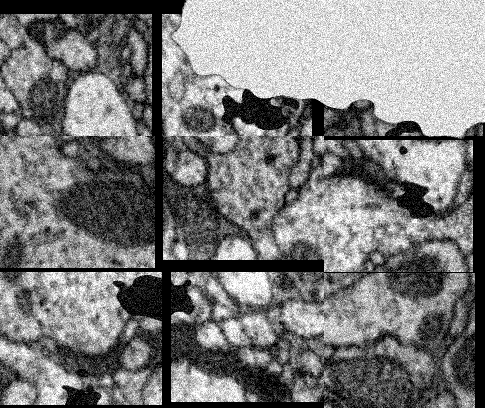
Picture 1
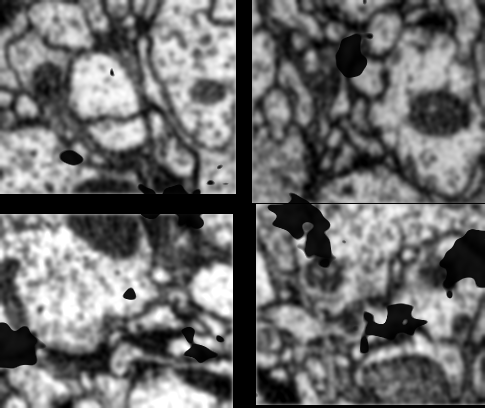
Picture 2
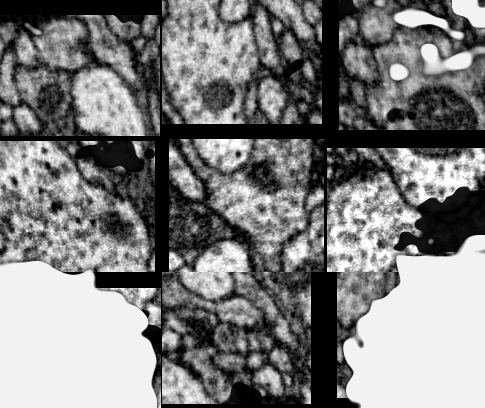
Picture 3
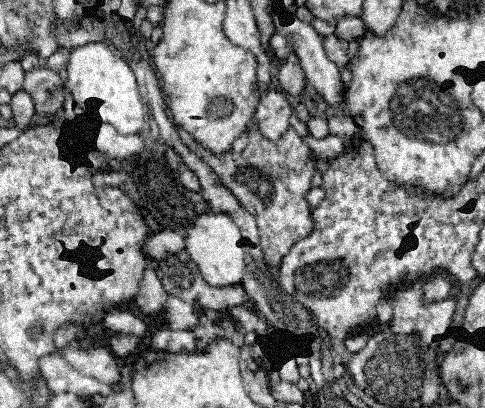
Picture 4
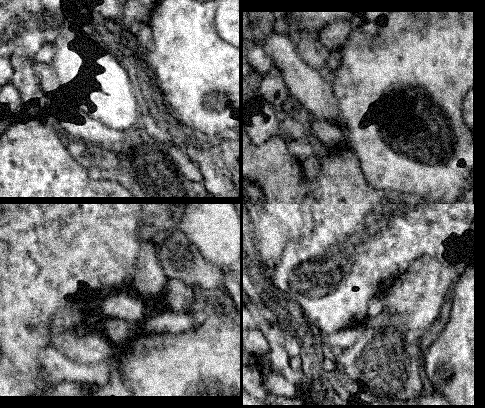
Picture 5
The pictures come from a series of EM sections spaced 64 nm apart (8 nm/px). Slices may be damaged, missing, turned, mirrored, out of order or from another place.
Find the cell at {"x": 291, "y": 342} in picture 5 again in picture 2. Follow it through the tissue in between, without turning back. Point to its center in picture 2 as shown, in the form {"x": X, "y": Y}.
{"x": 315, "y": 366}

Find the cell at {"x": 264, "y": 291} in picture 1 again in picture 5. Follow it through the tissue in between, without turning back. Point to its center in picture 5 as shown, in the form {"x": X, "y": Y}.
{"x": 210, "y": 221}

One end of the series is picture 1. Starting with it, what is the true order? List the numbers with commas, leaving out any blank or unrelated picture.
1, 2, 3, 4, 5

